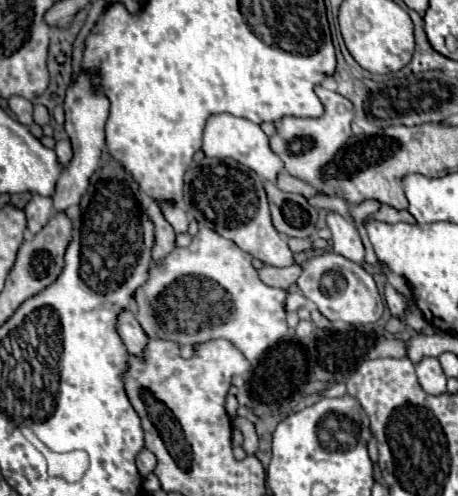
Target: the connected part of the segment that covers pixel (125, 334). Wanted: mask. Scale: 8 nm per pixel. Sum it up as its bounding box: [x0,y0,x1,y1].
[116,309,148,355]

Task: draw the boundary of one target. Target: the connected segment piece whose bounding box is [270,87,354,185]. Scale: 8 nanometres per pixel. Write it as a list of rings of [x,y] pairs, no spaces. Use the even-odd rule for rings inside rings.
[[[316,87],[320,101],[326,107],[326,113],[316,119],[300,119],[300,117],[284,117],[276,123],[278,135],[270,137],[272,149],[284,159],[286,171],[308,185],[322,185],[324,167],[334,159],[340,147],[352,137],[350,123],[354,119],[354,105],[336,91],[328,91],[324,87]]]

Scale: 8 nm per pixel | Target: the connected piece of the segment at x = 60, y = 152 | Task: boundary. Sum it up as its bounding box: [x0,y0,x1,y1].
[54,139,72,165]

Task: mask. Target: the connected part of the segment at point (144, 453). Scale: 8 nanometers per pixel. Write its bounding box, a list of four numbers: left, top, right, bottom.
[136,449,156,477]

